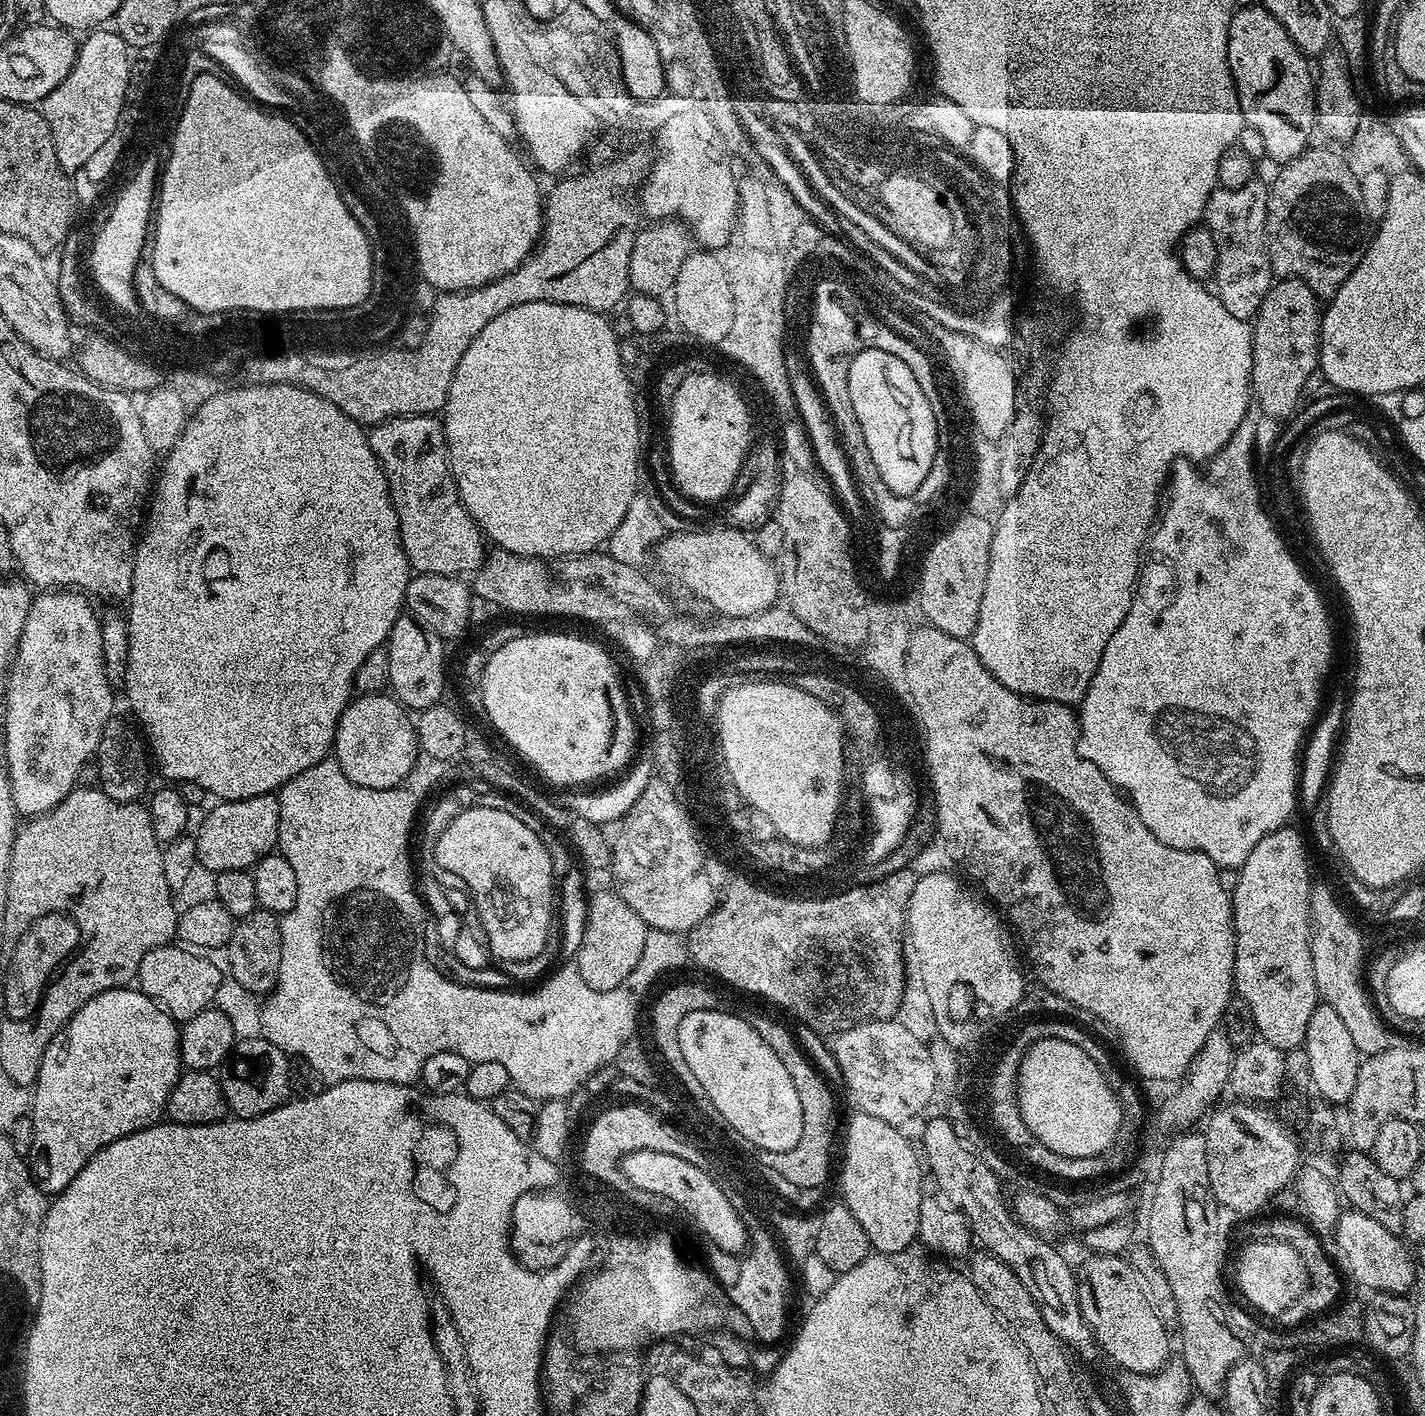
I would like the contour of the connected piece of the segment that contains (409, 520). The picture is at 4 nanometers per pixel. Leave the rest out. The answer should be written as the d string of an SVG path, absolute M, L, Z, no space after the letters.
M435 415L431 416L396 416L392 420L384 420L381 424L375 425L368 432L368 445L374 450L374 454L380 463L380 469L384 472L384 477L388 483L388 495L392 497L392 505L396 511L396 517L400 523L400 541L404 547L404 553L408 559L409 565L417 573L427 574L430 576L446 576L450 572L463 572L470 568L475 568L480 562L480 541L482 534L475 520L469 516L468 511L460 503L460 495L456 489L456 483L452 477L452 467L448 465L448 444L444 440L444 425Z

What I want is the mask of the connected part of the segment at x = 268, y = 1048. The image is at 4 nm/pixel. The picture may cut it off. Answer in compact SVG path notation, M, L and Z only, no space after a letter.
M253 1034L249 1040L237 1039L231 1052L218 1069L220 1089L228 1103L229 1113L241 1120L253 1120L288 1103L293 1095L292 1064L278 1046Z

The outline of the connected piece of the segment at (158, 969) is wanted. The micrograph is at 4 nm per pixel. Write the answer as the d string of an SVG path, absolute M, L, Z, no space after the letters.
M176 942L163 944L142 958L136 971L135 983L139 991L155 1000L169 1016L183 1022L203 1008L213 1007L215 1000L212 999L220 992L220 968L204 956L207 955L189 950Z

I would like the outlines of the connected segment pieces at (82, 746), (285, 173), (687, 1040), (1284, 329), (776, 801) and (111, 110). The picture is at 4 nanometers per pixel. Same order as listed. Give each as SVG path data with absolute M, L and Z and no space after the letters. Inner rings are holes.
M79 590L41 591L32 601L16 656L8 670L8 685L2 694L2 716L30 716L30 720L36 720L28 730L20 734L12 734L10 730L10 740L2 740L2 750L12 761L13 783L21 799L21 808L28 818L41 816L72 793L80 779L82 766L95 757L98 738L102 738L106 722L114 715L114 689L106 678L102 662L100 618L91 603L93 601ZM34 728L42 734L42 742L46 742L42 754L40 750L36 754Z
M206 70L201 71L190 86L188 97L177 122L168 164L168 185L162 190L158 211L154 216L154 235L150 240L150 255L158 282L178 294L189 309L197 313L218 313L244 309L256 312L294 312L305 309L346 309L357 307L372 290L372 246L362 226L351 216L342 196L335 188L316 148L288 118L247 104L230 85Z
M698 1010L694 1014L686 1014L686 1018L682 1018L682 1026L678 1026L678 1046L682 1050L682 1058L686 1058L686 1063L694 1072L698 1082L702 1084L702 1088L709 1096L710 1100L718 1108L718 1113L726 1118L730 1126L734 1130L738 1130L740 1134L748 1142L752 1144L754 1149L760 1149L765 1152L788 1152L798 1146L798 1138L802 1137L802 1102L798 1102L798 1093L794 1090L794 1082L790 1079L790 1074L786 1070L786 1066L782 1066L782 1061L778 1059L778 1054L774 1054L774 1050L770 1050L770 1046L766 1046L766 1042L758 1036L758 1034L748 1024L747 1019L743 1015L735 1016L732 1010L725 1012L711 1012L710 1010Z
M1280 278L1266 294L1254 317L1252 330L1251 395L1264 416L1281 422L1296 412L1300 395L1305 395L1308 379L1320 363L1320 321L1322 304L1300 280Z
M756 678L751 682L741 682L720 697L719 708L716 712L715 723L718 725L718 743L721 754L724 756L730 776L733 778L737 790L747 804L759 805L772 816L773 820L779 825L780 831L787 833L792 840L804 841L806 844L816 844L817 841L824 841L831 828L832 817L835 815L836 800L839 796L840 787L840 728L836 727L836 720L832 719L832 712L814 694L806 694L795 683L775 684L772 678Z
M92 30L79 41L76 61L48 97L42 102L42 111L54 134L54 148L58 150L58 166L69 174L83 173L88 156L104 143L105 136L115 124L120 103L129 99L128 43L115 30Z

